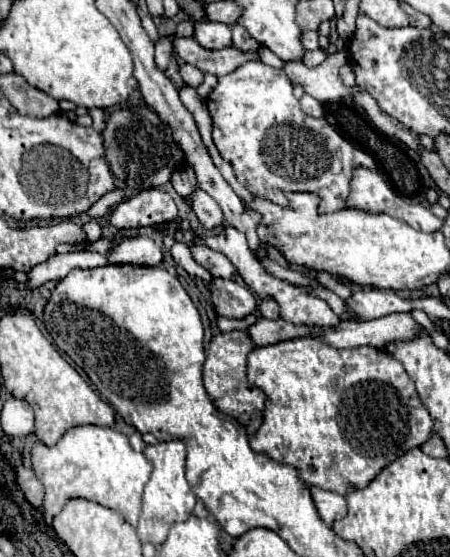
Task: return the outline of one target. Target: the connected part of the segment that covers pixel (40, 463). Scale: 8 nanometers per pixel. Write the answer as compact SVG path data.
M83 425L69 429L53 447L37 443L31 451L33 471L45 487L43 511L47 521L55 517L65 501L73 497L83 497L95 501L103 507L119 511L127 523L133 527L141 515L141 497L151 475L151 463L143 453L135 453L129 439L111 427Z

